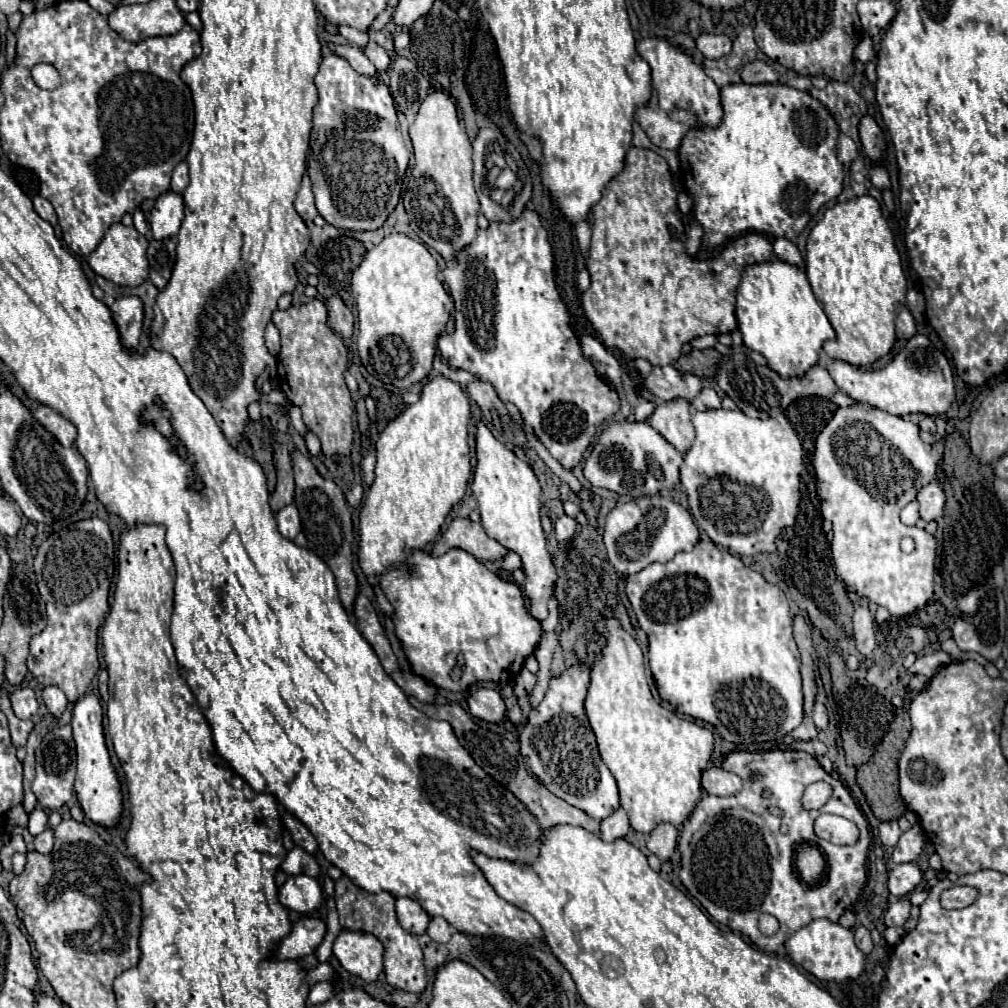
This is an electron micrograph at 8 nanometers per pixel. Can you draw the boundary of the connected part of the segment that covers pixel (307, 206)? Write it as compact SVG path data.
M305 175L303 177L303 183L301 183L301 189L297 193L297 199L295 199L295 209L297 213L301 215L303 221L311 221L317 217L317 209L315 209L315 197L313 197L313 191L311 191L311 181L309 177Z

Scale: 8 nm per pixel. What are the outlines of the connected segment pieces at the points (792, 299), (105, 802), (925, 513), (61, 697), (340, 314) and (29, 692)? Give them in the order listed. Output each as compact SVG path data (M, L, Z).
M769 261L745 267L737 289L735 309L739 331L747 349L761 353L767 365L781 377L803 377L817 361L827 339L835 339L835 331L815 299L805 273L783 261Z
M87 693L81 697L73 707L73 739L77 743L77 779L75 779L75 791L77 799L85 811L85 815L93 823L101 823L105 827L113 827L119 821L121 815L121 793L119 793L119 781L115 775L115 769L109 759L109 751L105 747L105 735L103 735L103 711L101 701L97 695Z
M931 481L929 485L925 485L919 495L917 501L921 503L919 507L919 515L925 521L939 521L943 517L943 507L945 507L945 491L941 489L939 481Z
M45 687L43 689L43 701L45 701L49 713L55 717L61 717L63 711L67 709L67 703L69 703L65 693L59 687Z
M331 297L327 301L327 311L329 311L329 325L335 333L339 333L341 337L349 339L353 335L353 323L355 317L353 313L345 307L345 303L341 301L341 297Z
M17 687L11 693L11 703L19 719L33 719L39 711L39 697L31 687Z

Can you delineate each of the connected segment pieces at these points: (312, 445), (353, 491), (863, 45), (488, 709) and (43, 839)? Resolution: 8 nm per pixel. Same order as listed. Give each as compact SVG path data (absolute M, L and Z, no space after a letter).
M308 429L304 439L310 455L319 457L321 454L321 444L317 436L310 429Z
M361 484L352 485L345 494L348 504L357 507L363 501L364 487Z
M864 36L863 39L861 39L854 50L854 57L856 60L859 60L865 64L875 59L876 53L873 50L871 37Z
M479 687L467 697L467 707L473 717L489 723L499 723L505 717L505 703L495 689Z
M45 829L41 835L35 837L35 849L39 853L49 853L53 849L53 831Z

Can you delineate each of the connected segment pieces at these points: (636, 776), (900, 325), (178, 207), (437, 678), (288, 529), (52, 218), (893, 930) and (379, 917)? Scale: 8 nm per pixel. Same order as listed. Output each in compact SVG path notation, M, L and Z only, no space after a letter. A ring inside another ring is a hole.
M601 621L597 625L597 633L605 645L599 659L591 667L591 685L585 699L585 711L597 737L601 759L617 781L621 807L629 813L629 823L637 833L651 833L659 823L679 827L701 799L701 773L713 753L713 733L691 719L677 717L673 711L663 709L653 699L645 679L645 659L641 647L631 635L627 635L627 631L623 631L619 621Z
M903 309L903 311L897 315L895 327L897 327L897 337L899 337L899 339L911 339L911 337L917 333L915 321L913 321L913 317L911 317L911 313L909 313L907 309Z
M167 191L157 197L157 203L151 211L151 233L153 239L169 239L173 237L183 221L183 199L181 195Z
M449 549L441 557L417 551L409 557L409 563L413 563L411 571L407 567L387 571L381 577L381 589L395 607L395 631L415 675L447 691L463 691L477 681L507 683L511 677L517 677L525 659L537 649L543 635L541 623L527 613L521 589L515 583L499 579L463 549ZM459 655L465 659L465 669L459 679L453 679L451 669L457 665Z
M287 505L277 513L277 525L279 525L279 533L287 539L295 539L297 533L301 531L301 519L299 519L299 511L295 505Z
M35 195L33 197L33 205L35 205L35 211L45 219L45 221L49 221L51 225L55 225L57 223L57 215L55 215L55 209L51 207L51 203L45 199L45 197L39 197L39 195Z
M887 927L885 929L885 933L883 933L883 937L885 937L885 941L893 947L893 945L897 945L899 941L901 941L901 937L905 935L905 931L903 931L903 927Z
M343 875L341 879L335 881L335 903L337 903L341 927L351 929L351 931L361 929L361 931L373 933L383 943L383 949L385 949L385 957L383 957L385 969L383 971L387 975L387 983L397 989L403 989L403 991L421 993L427 985L423 953L417 943L417 937L399 925L399 921L395 917L395 897L387 891L381 891L379 895L369 893L369 891L357 887L349 877Z

